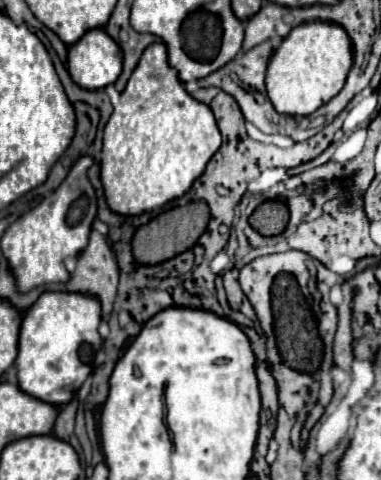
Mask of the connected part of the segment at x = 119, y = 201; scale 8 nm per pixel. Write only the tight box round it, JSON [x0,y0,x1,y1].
[101,44,221,216]

